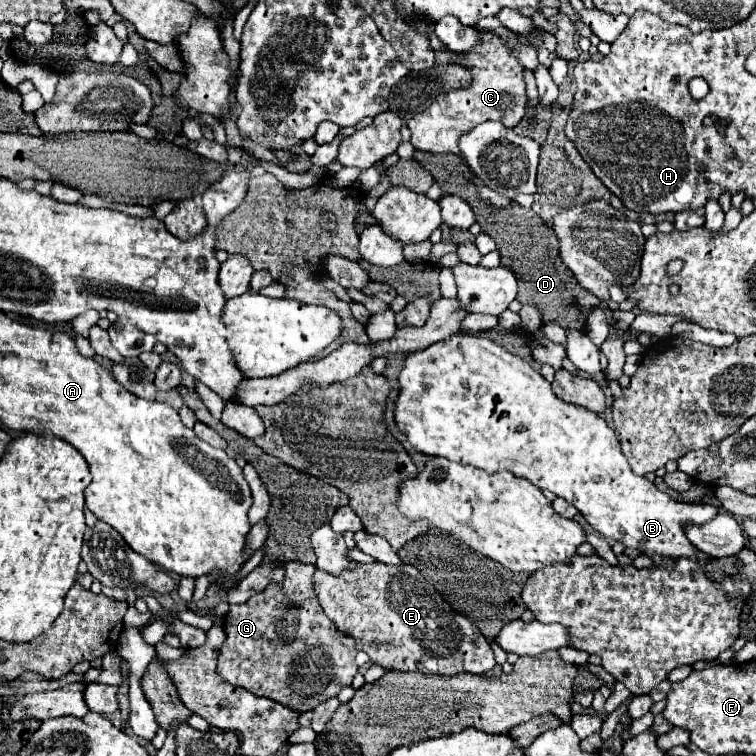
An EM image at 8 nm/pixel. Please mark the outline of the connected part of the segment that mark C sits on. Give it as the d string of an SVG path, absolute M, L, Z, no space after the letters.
M484 31L484 43L480 47L476 47L476 51L470 51L468 59L462 65L472 69L474 79L472 79L470 87L438 95L428 109L424 109L422 113L414 115L406 123L408 129L412 131L410 143L416 149L428 151L428 153L456 153L458 155L460 153L458 151L458 137L464 131L470 131L472 127L476 127L478 123L484 123L484 121L500 121L504 127L516 127L520 123L520 119L524 117L524 107L526 107L526 87L524 87L524 75L522 75L524 67L516 61L512 51L504 45L504 41L500 37L496 37L494 33Z

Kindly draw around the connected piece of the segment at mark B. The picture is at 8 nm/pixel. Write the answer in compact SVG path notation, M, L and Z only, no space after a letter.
M454 333L450 335L448 339L442 339L438 343L434 343L432 347L426 347L422 351L412 351L406 359L404 359L404 367L398 375L398 399L396 399L396 409L394 409L394 421L398 425L398 429L406 435L406 439L410 441L410 445L420 451L420 453L426 453L426 455L440 455L440 457L446 457L450 461L456 461L460 465L474 465L474 467L480 467L480 469L486 469L486 471L496 471L496 469L506 469L506 471L512 471L514 475L518 477L526 477L528 481L532 481L532 485L536 485L538 489L548 489L552 491L554 495L558 497L564 497L570 505L574 505L584 517L586 521L600 533L604 535L608 541L618 541L626 547L634 547L638 549L640 553L658 553L662 557L672 557L672 559L680 559L680 557L690 557L690 559L696 559L700 563L700 567L712 577L716 579L716 583L728 593L728 597L732 599L736 595L736 587L734 587L734 579L728 577L724 571L710 571L710 565L712 561L716 561L714 557L710 555L704 555L700 549L696 549L688 537L686 537L686 525L688 523L694 523L694 525L704 525L708 523L710 519L714 519L720 511L716 505L708 505L708 503L682 503L682 501L676 501L672 499L668 493L660 491L654 483L646 481L646 477L640 477L636 473L632 473L626 457L622 455L620 451L620 441L616 437L616 433L606 425L606 421L600 417L600 415L594 415L590 409L586 407L578 407L574 403L566 403L564 399L560 399L550 383L528 363L524 361L522 357L506 351L504 347L498 347L492 339L488 337L480 337L480 335L468 335L468 333Z

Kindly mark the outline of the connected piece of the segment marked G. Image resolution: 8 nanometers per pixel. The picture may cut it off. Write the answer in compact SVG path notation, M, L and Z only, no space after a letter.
M288 561L282 567L284 567L282 583L270 583L264 591L260 591L260 595L254 595L246 603L230 605L230 611L224 617L226 641L220 649L218 673L232 685L246 687L256 695L274 699L278 703L286 703L288 707L304 713L320 705L322 701L338 695L342 687L352 683L354 675L358 673L358 667L354 663L358 649L356 639L340 633L320 607L312 583L316 565Z

